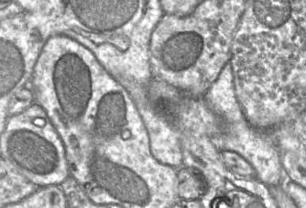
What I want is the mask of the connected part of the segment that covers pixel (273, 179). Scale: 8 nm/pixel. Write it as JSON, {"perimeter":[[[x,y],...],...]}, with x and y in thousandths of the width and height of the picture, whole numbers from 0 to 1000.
{"perimeter":[[[748,298],[735,308],[712,375],[667,452],[667,466],[693,529],[719,558],[729,591],[729,625],[703,668],[712,716],[719,726],[765,726],[804,764],[833,813],[837,851],[873,894],[912,889],[928,856],[918,731],[876,630],[837,625],[810,591],[768,452],[761,341]]]}

